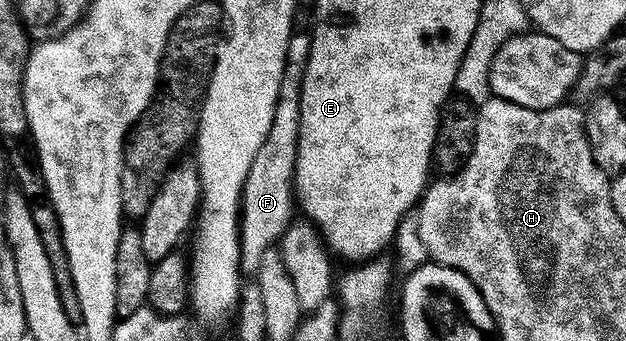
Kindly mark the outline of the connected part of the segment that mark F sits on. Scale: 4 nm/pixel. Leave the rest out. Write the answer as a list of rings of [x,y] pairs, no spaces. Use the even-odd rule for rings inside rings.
[[[294,34],[288,40],[284,77],[280,83],[272,125],[250,166],[250,174],[246,174],[240,195],[240,266],[248,274],[255,273],[260,267],[261,254],[279,241],[294,220],[292,208],[294,212],[296,151],[300,137],[300,87],[311,45],[307,35]]]

